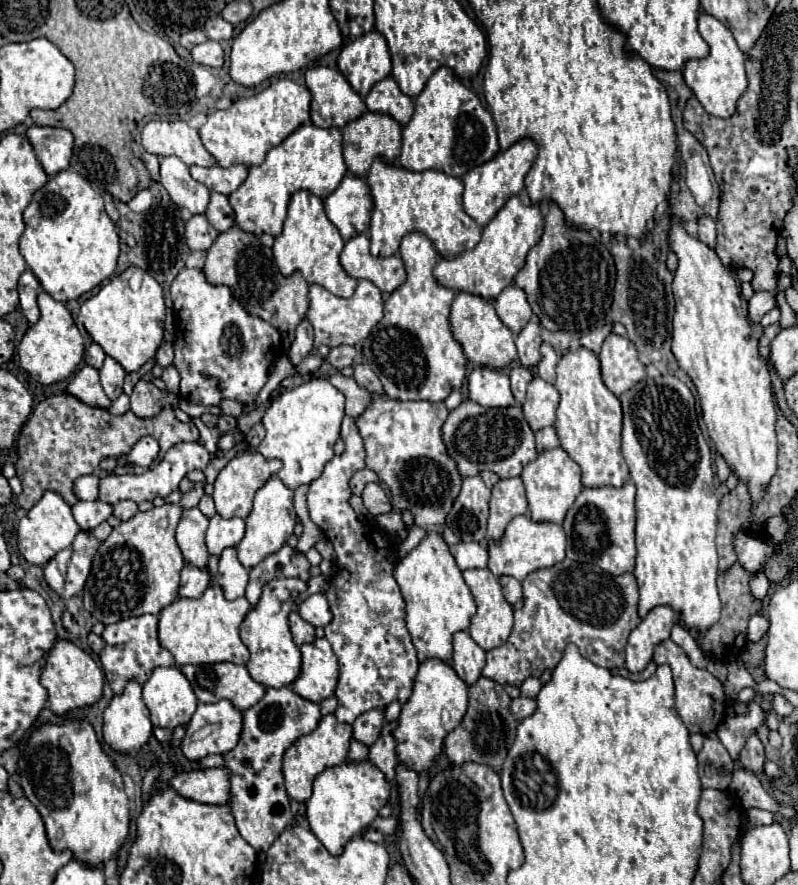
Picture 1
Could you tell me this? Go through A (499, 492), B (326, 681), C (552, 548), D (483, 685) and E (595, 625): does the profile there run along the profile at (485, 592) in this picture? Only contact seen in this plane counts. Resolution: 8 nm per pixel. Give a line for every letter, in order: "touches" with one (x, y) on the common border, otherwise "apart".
A: apart
B: apart
C: touches (492, 572)
D: apart
E: touches (508, 635)

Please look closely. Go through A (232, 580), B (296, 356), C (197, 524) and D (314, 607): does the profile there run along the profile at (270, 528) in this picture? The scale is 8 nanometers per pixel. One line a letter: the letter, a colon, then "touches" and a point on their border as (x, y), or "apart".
A: touches (238, 558)
B: apart
C: apart
D: apart

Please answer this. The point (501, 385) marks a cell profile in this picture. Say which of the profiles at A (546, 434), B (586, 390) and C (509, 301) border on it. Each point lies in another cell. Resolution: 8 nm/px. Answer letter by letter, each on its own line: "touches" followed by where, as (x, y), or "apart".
A: apart
B: apart
C: apart

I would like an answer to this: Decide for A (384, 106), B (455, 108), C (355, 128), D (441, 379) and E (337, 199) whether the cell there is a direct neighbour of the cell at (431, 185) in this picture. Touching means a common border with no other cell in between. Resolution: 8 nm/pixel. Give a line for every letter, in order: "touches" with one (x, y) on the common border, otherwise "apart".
A: apart
B: touches (427, 170)
C: touches (374, 160)
D: touches (425, 235)
E: touches (372, 203)

